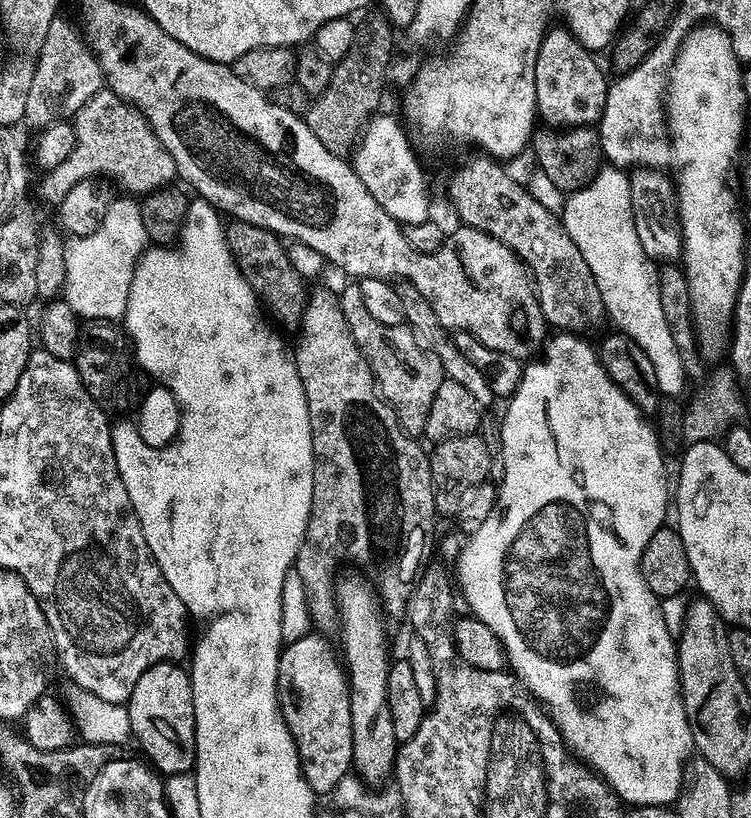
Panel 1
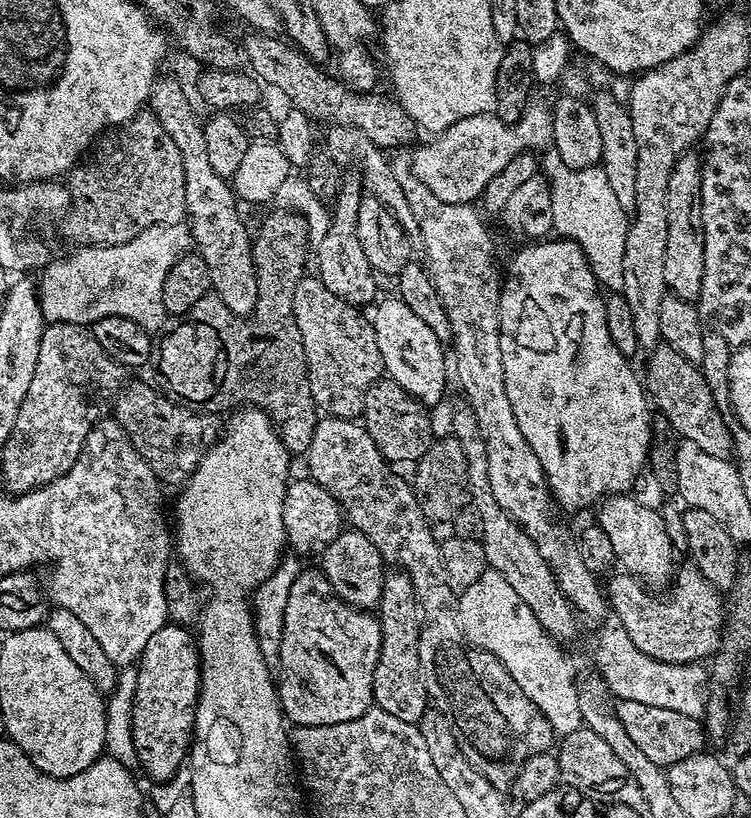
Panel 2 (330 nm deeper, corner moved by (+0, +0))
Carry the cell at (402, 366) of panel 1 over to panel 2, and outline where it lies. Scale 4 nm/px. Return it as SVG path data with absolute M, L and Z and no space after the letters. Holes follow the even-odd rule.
M306 274L294 290L294 318L306 350L310 394L314 394L316 407L324 416L356 420L363 413L370 386L385 375L375 326L362 313L324 286L319 275Z

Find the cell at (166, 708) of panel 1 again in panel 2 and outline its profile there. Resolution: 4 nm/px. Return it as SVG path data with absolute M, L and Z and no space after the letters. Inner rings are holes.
M169 622L162 626L162 630L157 630L150 638L150 642L146 642L146 650L142 650L140 659L134 668L134 675L136 680L136 693L133 696L133 740L136 747L135 759L140 759L140 764L144 767L144 772L152 780L168 780L180 767L185 767L186 761L190 756L190 749L194 739L194 729L196 726L196 703L200 700L200 649L198 647L198 640L195 635L192 636L187 632L185 625L180 622Z

